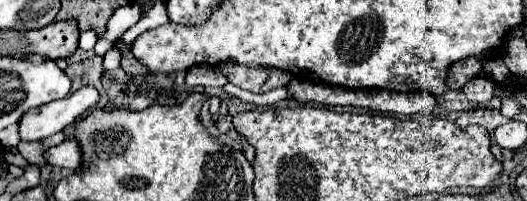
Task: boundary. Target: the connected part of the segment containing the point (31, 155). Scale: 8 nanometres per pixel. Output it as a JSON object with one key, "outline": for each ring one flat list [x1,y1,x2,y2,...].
{"outline":[[56,133,56,135,48,137,48,139,40,139,40,141,22,141,22,143,18,145,18,151,20,151,20,155,22,155,28,163,38,165,38,167,44,167,44,165,46,165,44,151,50,149,50,147,54,147,54,145,58,145,62,139,64,139,64,133]]}

